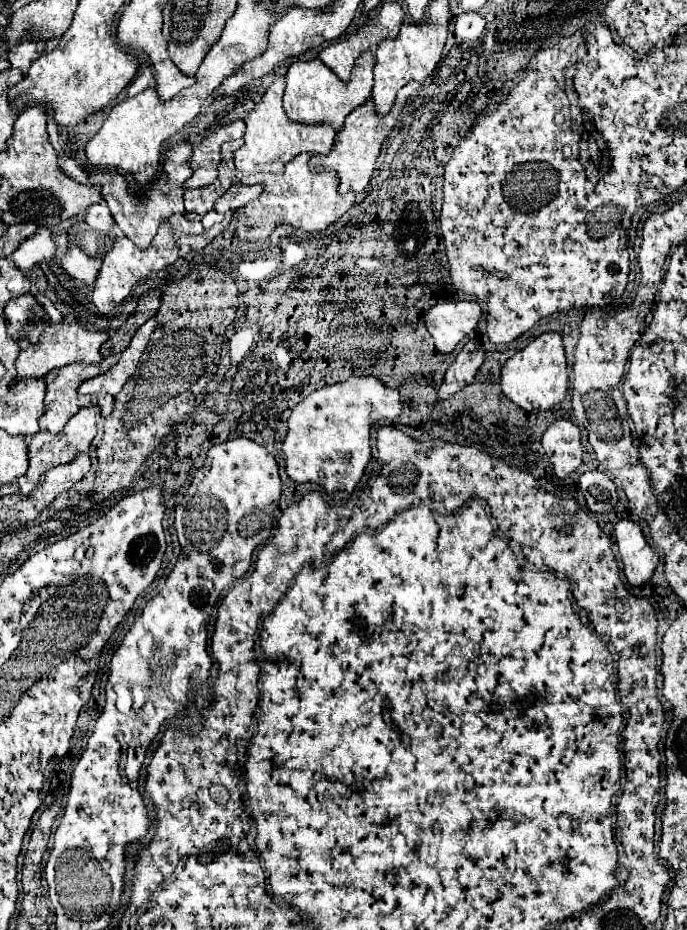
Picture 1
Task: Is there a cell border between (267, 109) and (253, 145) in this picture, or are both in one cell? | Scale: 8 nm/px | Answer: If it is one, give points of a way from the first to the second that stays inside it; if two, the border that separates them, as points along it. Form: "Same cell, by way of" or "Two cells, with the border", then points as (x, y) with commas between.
Same cell, by way of (255, 127)

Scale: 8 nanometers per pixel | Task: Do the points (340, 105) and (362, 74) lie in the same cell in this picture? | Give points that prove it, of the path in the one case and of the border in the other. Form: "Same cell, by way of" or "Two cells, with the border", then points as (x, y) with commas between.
Same cell, by way of (346, 94)

